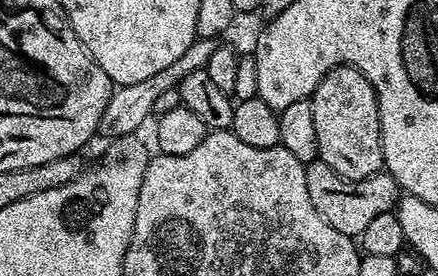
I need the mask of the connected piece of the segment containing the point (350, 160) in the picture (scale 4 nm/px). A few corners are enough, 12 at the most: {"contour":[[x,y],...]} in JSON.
{"contour":[[352,65],[310,100],[319,160],[351,181],[384,169],[378,99]]}

